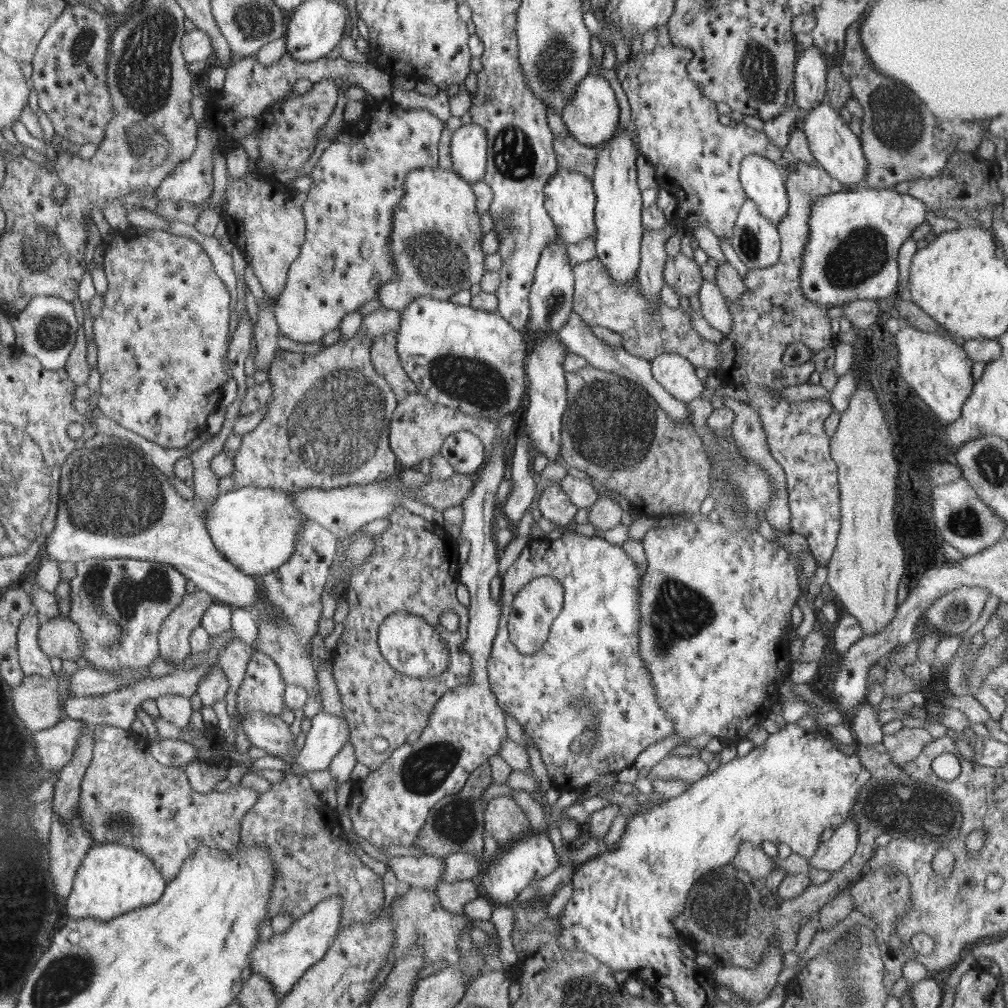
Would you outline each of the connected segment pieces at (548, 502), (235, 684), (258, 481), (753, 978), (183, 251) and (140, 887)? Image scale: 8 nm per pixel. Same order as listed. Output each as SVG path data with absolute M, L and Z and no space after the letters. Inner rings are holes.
M549 484L538 500L538 510L541 515L558 525L574 523L574 516L579 508L569 499L561 489L560 484Z
M236 638L219 652L219 660L217 663L225 670L230 682L229 691L226 693L224 700L227 702L230 727L234 728L234 730L237 725L237 716L234 716L236 711L236 691L244 678L244 673L246 672L247 664L253 651L254 648L250 644Z
M354 335L348 340L340 339L333 346L324 348L320 353L298 353L286 352L280 358L274 358L269 368L268 382L272 386L272 395L266 406L268 411L262 417L262 422L249 433L243 434L242 444L236 451L235 470L229 476L222 477L219 480L220 494L239 489L240 487L258 487L261 489L273 488L285 491L296 490L336 490L354 485L368 485L375 481L381 481L391 477L400 470L398 456L391 449L390 445L390 422L398 408L398 399L386 379L382 378L375 369L372 360L370 360L370 340L364 338L364 335Z
M768 944L766 956L756 968L719 966L714 973L716 980L726 984L732 996L748 1001L753 1006L770 995L778 975L783 969L782 957L776 944Z
M131 225L125 230L116 230L110 242L104 241L105 263L103 269L108 280L108 289L105 294L105 305L102 313L88 319L88 334L97 346L98 365L100 372L100 388L97 406L110 420L124 426L130 432L136 432L150 442L155 442L164 448L186 447L196 442L200 434L208 431L208 418L220 410L224 402L224 390L232 386L234 370L228 360L228 346L232 345L232 334L236 333L236 322L232 322L232 286L228 286L214 270L210 257L204 252L199 242L183 234L172 234L168 230L148 229L142 226Z
M120 843L95 844L76 872L71 894L65 900L66 912L72 919L94 917L106 922L131 910L154 904L163 897L168 884L160 871L140 850Z

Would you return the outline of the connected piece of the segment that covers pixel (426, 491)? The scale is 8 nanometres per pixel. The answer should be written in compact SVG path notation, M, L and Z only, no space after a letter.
M455 474L447 480L428 482L419 488L419 494L414 500L444 511L452 506L460 506L463 500L475 487L474 474Z

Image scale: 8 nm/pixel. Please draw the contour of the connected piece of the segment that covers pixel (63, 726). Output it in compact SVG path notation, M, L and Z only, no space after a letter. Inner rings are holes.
M66 716L52 728L33 733L36 754L45 770L59 771L70 762L85 722Z

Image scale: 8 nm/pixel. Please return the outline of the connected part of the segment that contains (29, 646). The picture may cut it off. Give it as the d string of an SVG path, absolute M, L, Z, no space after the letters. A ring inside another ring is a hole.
M35 611L30 612L19 624L18 651L19 662L22 664L26 675L39 674L48 678L54 675L50 660L39 642L39 629L43 619Z

